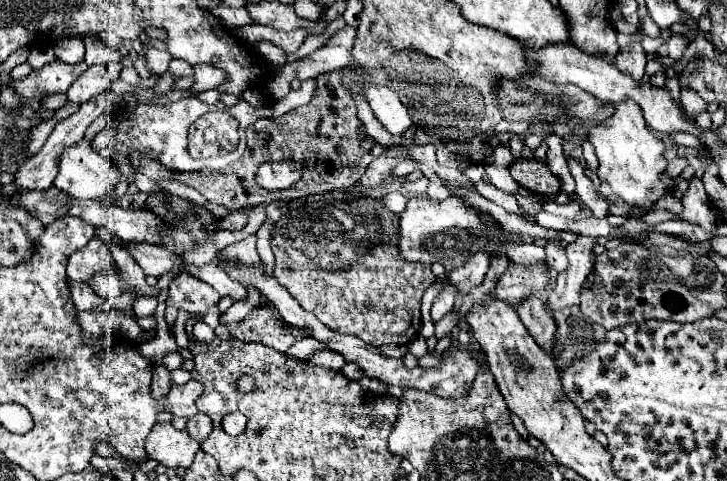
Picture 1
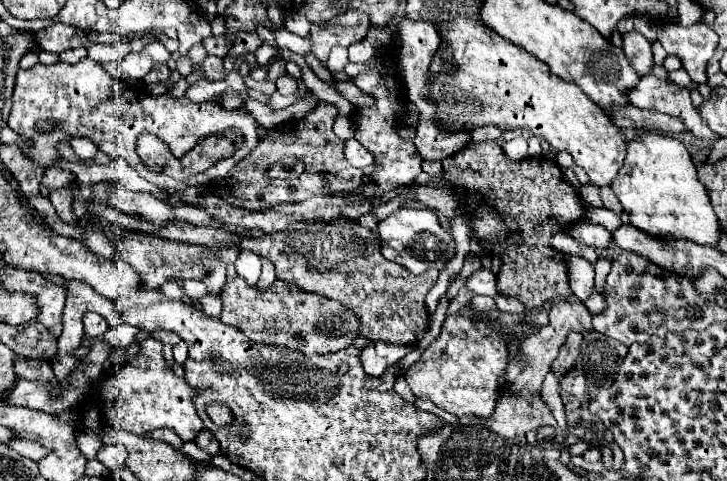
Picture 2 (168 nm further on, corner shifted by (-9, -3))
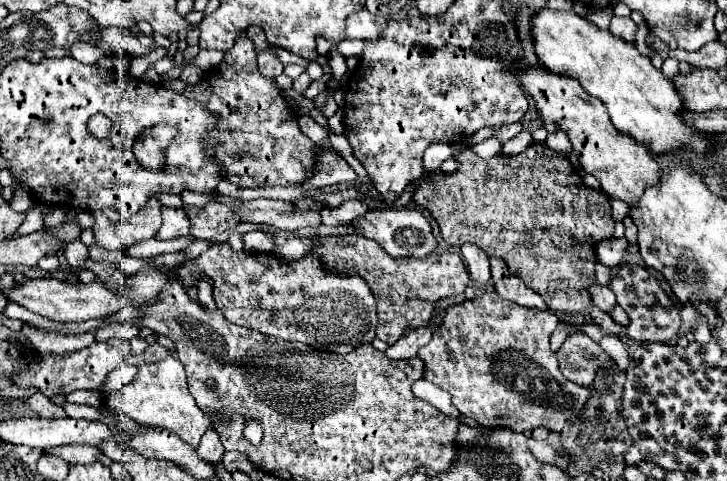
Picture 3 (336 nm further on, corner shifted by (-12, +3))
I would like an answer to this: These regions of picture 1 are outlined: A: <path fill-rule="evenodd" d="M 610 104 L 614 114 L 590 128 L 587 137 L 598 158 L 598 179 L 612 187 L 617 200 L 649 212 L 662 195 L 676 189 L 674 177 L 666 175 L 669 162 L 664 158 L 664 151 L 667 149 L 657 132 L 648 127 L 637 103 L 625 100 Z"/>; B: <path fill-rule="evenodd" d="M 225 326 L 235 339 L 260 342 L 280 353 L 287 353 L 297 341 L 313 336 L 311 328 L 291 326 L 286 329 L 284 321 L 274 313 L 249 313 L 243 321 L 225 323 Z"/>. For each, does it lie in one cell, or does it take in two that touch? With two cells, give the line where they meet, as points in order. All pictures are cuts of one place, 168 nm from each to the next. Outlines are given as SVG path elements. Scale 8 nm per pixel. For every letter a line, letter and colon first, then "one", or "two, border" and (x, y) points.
A: one
B: one

